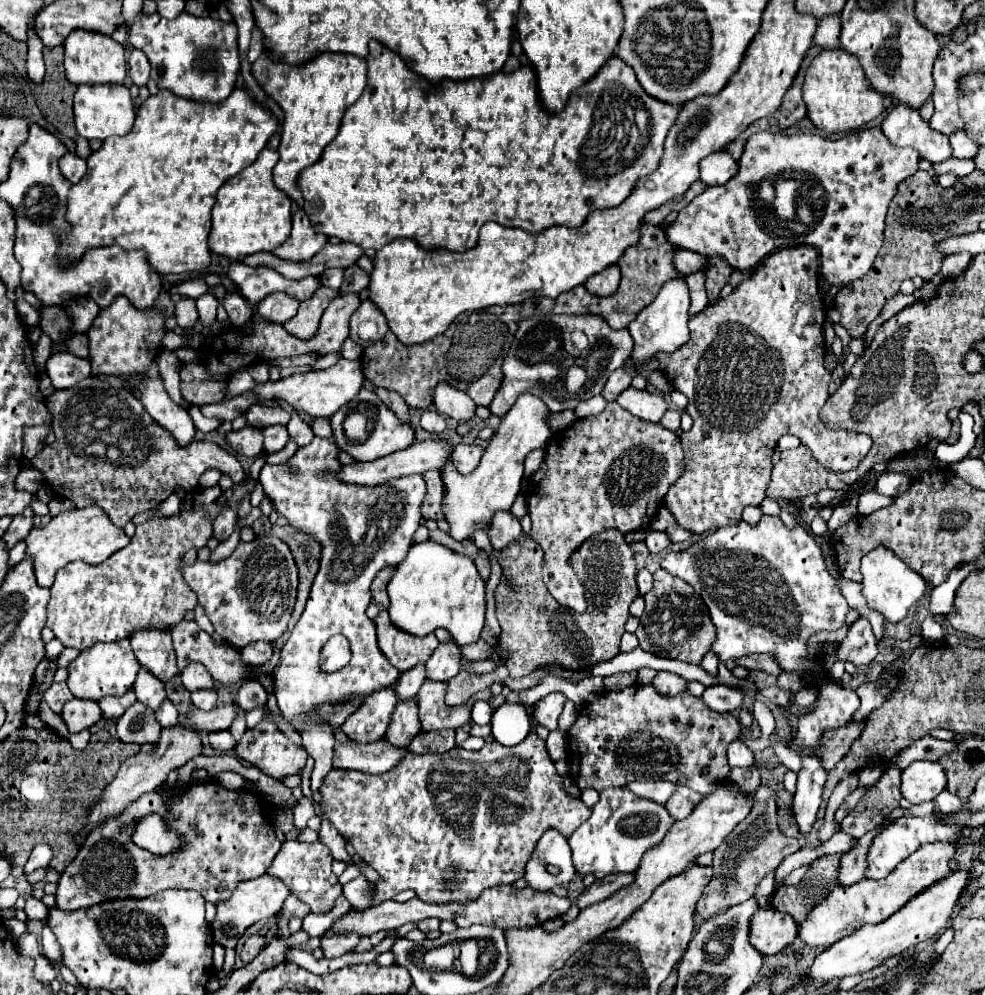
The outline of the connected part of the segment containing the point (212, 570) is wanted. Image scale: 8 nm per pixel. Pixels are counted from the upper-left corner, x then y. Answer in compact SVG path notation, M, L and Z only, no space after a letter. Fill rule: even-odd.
M261 535L251 543L241 541L223 561L211 563L209 559L195 559L193 565L187 565L181 559L179 567L221 639L241 649L253 641L273 643L285 633L299 585L297 565L285 541L273 535Z

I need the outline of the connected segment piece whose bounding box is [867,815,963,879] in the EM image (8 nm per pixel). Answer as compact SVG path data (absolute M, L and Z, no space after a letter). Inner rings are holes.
M933 815L925 817L899 817L889 829L885 829L881 835L877 835L871 843L867 861L869 861L869 879L881 879L887 877L905 857L915 853L923 843L933 843L933 841L955 841L959 837L963 827L959 825L945 825L943 821L935 821Z

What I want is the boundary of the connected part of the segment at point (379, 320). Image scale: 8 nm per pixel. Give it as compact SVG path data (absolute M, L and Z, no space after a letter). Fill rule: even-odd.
M365 299L365 301L359 305L359 309L353 313L353 317L351 317L351 337L353 337L355 341L357 341L357 327L359 327L359 323L365 321L365 319L373 319L373 321L377 323L377 327L379 327L377 339L381 339L381 337L389 331L389 325L387 325L385 315L381 313L381 309L377 309L377 305L373 305L371 301Z

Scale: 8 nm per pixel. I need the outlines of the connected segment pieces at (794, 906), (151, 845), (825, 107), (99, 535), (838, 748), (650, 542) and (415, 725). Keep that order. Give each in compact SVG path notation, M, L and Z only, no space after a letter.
M823 855L815 859L801 883L783 885L773 893L771 905L781 913L789 913L795 921L801 921L817 901L823 901L827 893L839 885L839 861L841 855Z
M149 815L137 823L133 843L155 855L167 855L181 845L179 835L175 831L169 831L167 823L159 815Z
M825 49L821 51L811 67L807 69L805 83L803 83L803 99L807 105L807 117L813 121L815 127L827 133L843 133L847 129L861 127L883 113L883 97L869 85L861 63L845 49Z
M89 505L83 509L71 509L71 511L59 513L45 527L33 527L25 541L27 541L27 555L33 555L35 559L37 583L41 587L51 587L55 581L57 569L65 567L75 559L97 565L105 561L111 553L127 547L129 539L131 537L127 537L121 527L109 521L109 515L99 505Z
M865 721L849 723L849 725L845 725L845 729L843 727L841 729L829 729L825 733L821 761L823 761L823 767L827 771L833 769L833 765L837 765L837 761L841 761L845 757L851 743L859 737L861 729L865 729Z
M649 531L647 539L645 539L645 545L649 547L651 553L659 553L665 547L671 545L671 539L669 539L669 535L665 531Z
M413 697L413 701L399 701L393 713L393 721L385 733L387 741L397 747L407 747L417 733L421 733L421 723L417 717L417 699Z

